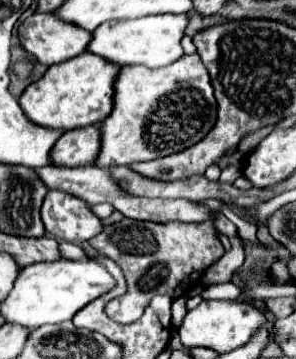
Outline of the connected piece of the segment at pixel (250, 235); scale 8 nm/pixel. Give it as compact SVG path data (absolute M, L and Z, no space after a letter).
M223 206L221 212L237 226L239 236L243 241L249 241L256 245L260 244L256 235L258 228L254 224L239 218L228 206Z

